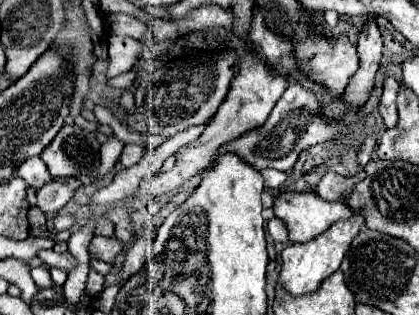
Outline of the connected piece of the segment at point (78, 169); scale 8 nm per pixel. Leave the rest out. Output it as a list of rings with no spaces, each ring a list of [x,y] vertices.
[[[63,126],[41,154],[53,178],[97,178],[99,142],[93,132],[79,126]]]

